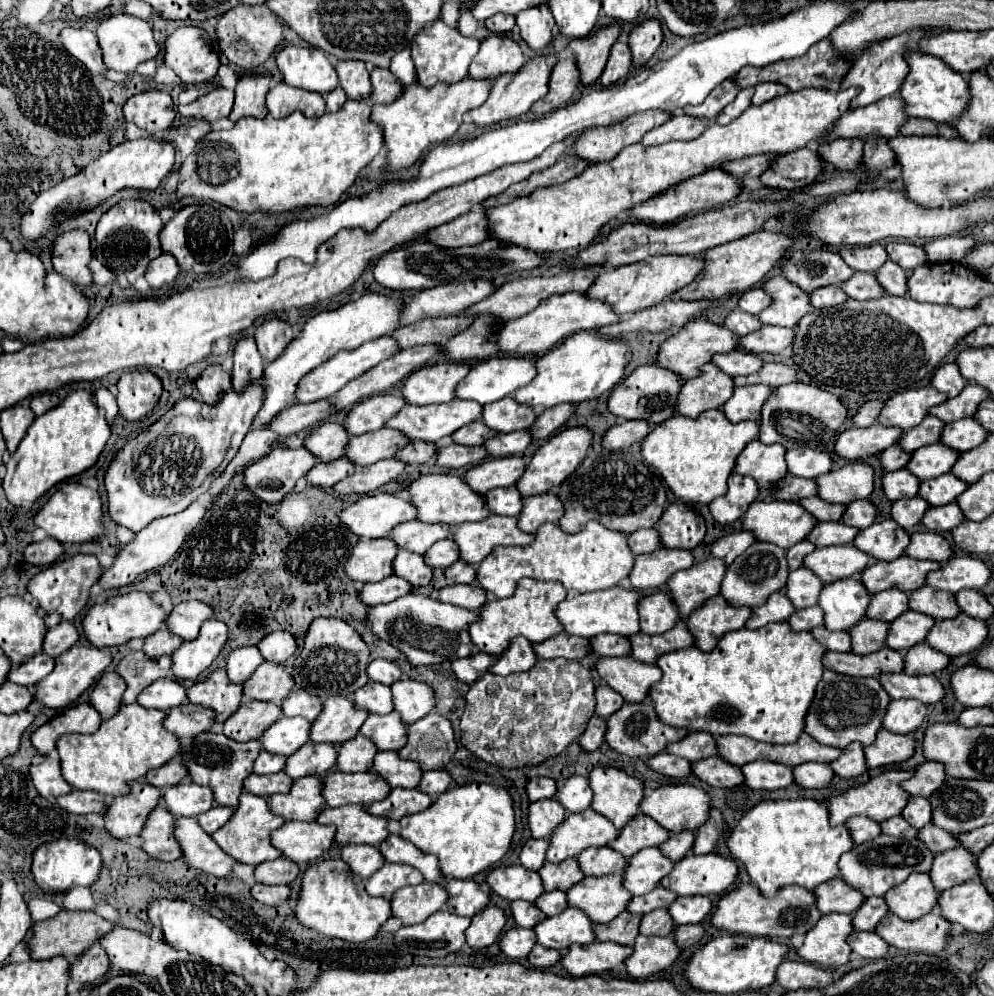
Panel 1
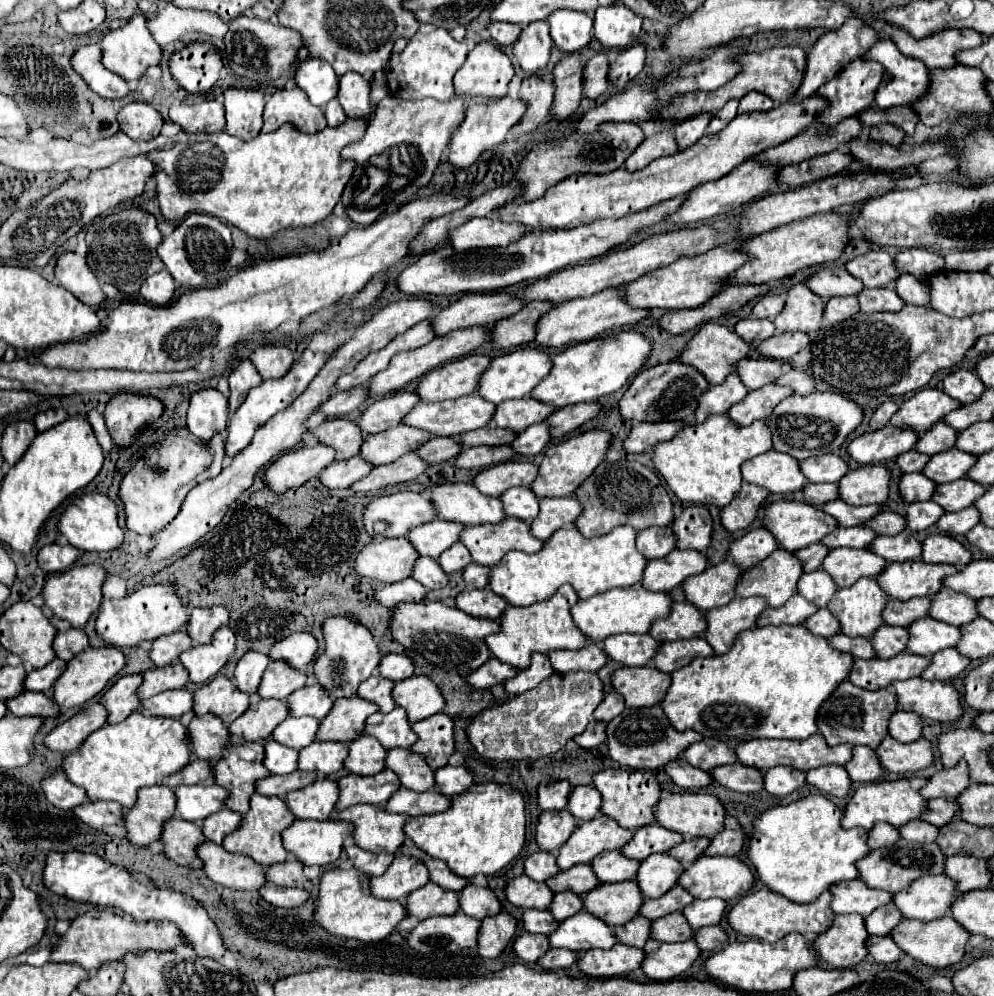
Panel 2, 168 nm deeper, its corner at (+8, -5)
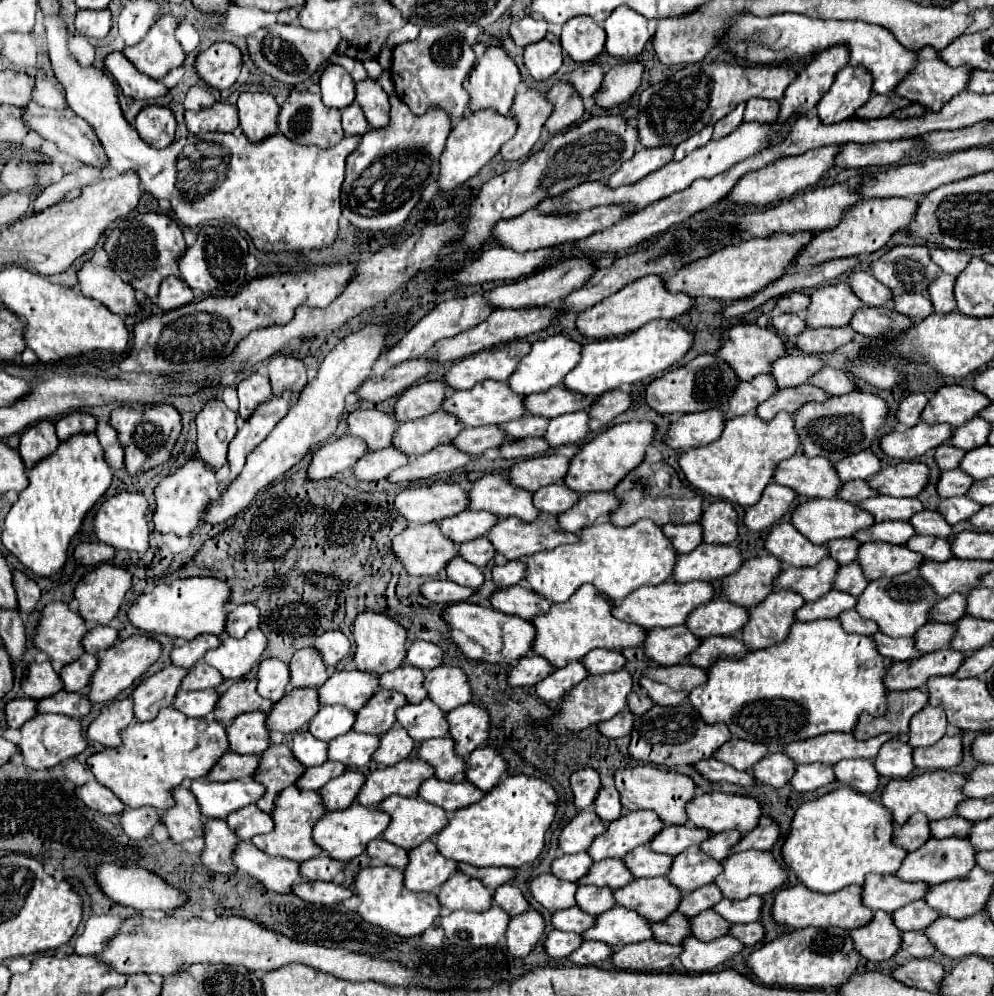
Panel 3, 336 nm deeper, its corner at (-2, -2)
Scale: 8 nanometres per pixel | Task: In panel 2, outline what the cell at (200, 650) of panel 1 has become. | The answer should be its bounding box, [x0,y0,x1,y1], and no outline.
[180,627,236,683]

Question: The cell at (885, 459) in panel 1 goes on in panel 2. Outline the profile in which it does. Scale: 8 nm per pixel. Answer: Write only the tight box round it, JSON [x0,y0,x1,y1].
[898,449,930,473]

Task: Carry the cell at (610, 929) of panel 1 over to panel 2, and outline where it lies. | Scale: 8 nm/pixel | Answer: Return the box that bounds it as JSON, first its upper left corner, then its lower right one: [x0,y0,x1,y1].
[616,917,652,947]

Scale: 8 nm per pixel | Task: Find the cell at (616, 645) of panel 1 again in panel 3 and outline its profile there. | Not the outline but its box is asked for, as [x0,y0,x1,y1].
[644,626,700,666]

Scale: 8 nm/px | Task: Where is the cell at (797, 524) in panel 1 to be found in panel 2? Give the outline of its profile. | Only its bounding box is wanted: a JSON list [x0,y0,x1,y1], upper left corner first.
[764,501,838,553]

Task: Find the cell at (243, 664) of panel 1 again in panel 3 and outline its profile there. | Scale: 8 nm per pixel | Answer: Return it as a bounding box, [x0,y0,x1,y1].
[258,658,290,702]

